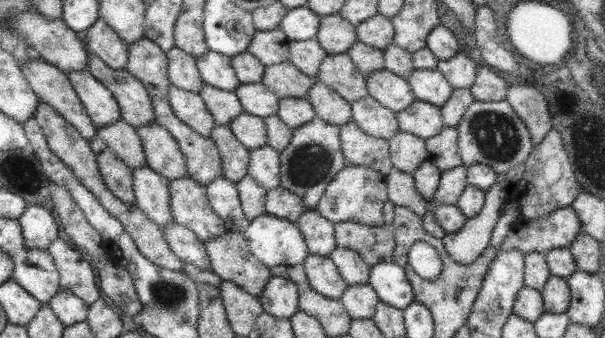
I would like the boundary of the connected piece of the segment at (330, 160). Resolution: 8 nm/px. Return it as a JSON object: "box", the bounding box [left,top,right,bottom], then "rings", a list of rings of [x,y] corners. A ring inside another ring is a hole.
{"box":[280,116,349,210],"rings":[[[316,116],[313,121],[294,128],[292,132],[292,142],[285,151],[280,152],[281,187],[299,195],[308,210],[315,210],[329,185],[336,179],[337,173],[349,165],[344,156],[340,126],[327,123]]]}

